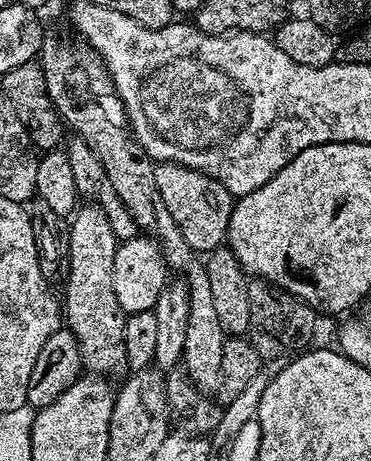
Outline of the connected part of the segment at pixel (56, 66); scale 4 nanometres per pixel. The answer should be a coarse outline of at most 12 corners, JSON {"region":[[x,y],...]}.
{"region":[[53,33],[39,64],[55,109],[103,161],[138,228],[189,284],[183,370],[219,385],[227,338],[198,252],[100,56]]}

